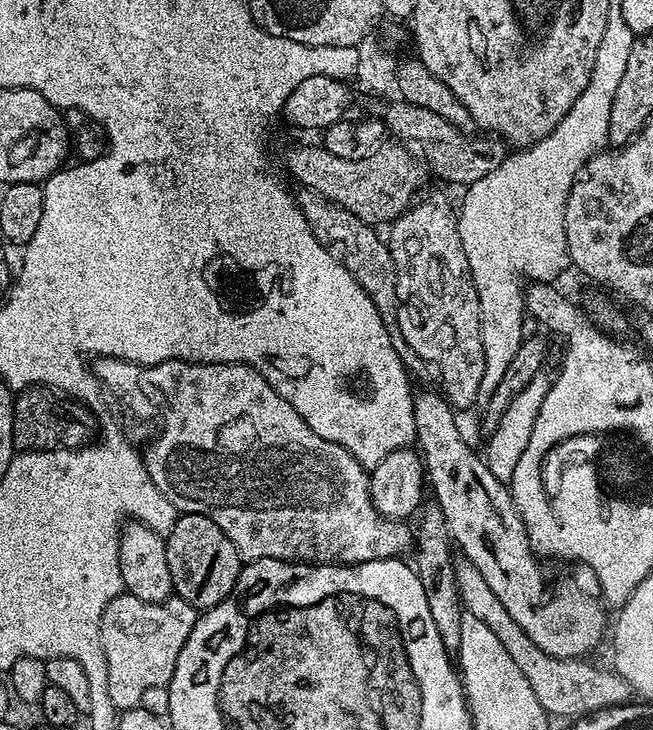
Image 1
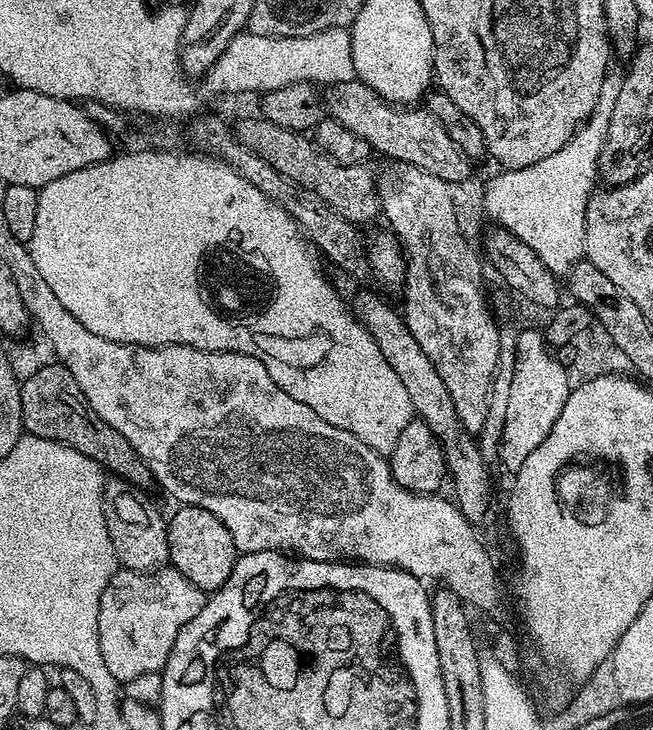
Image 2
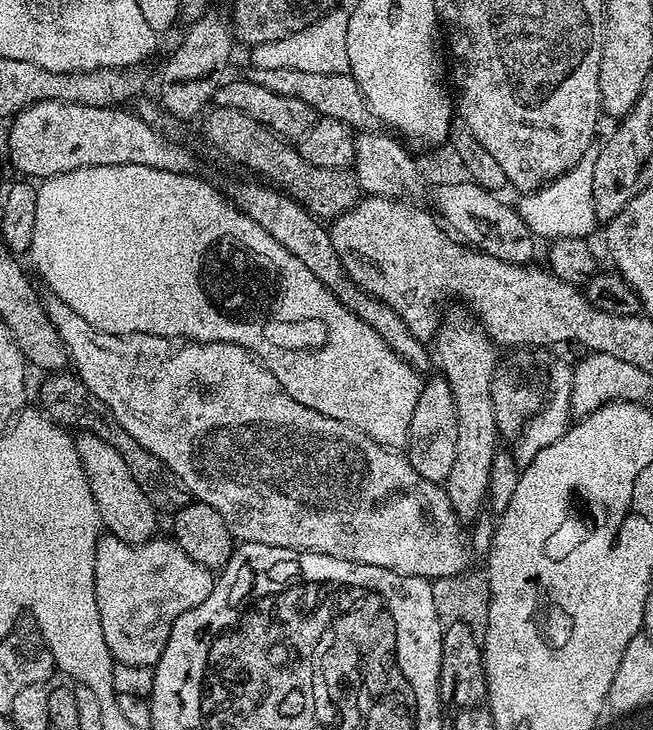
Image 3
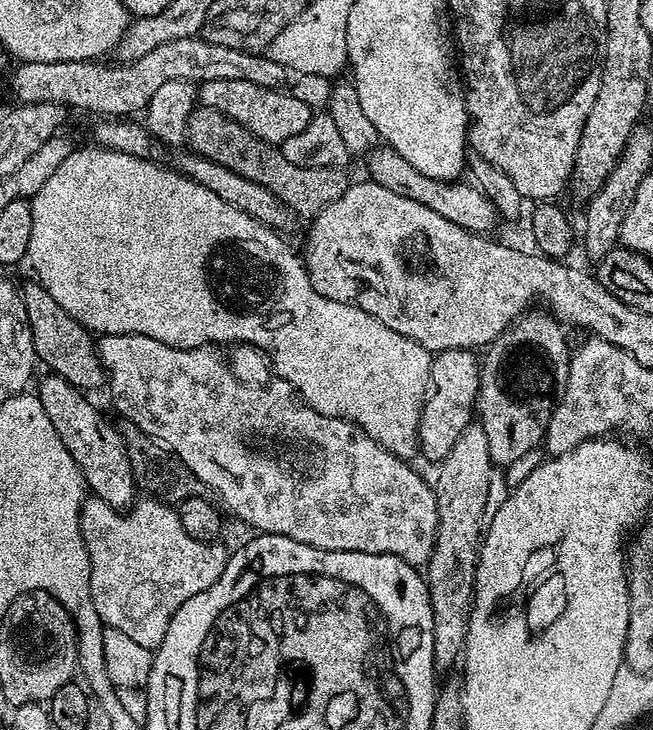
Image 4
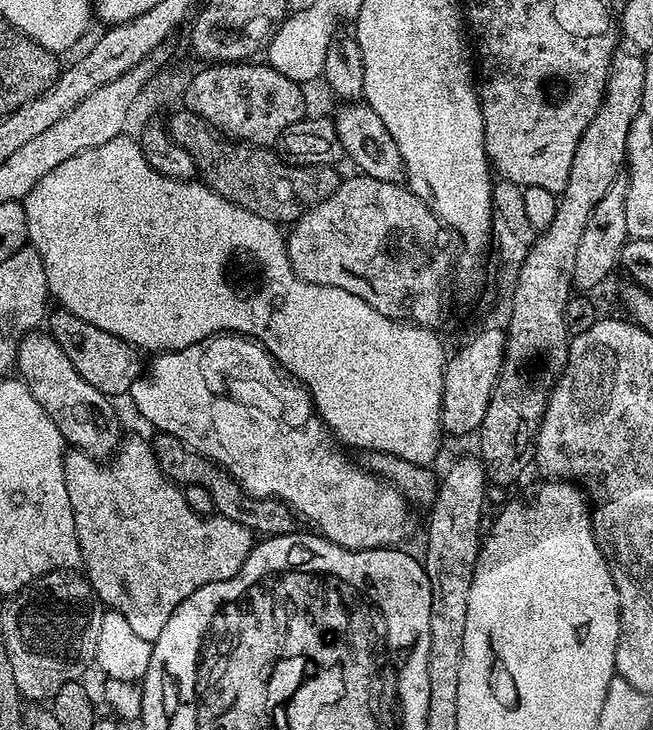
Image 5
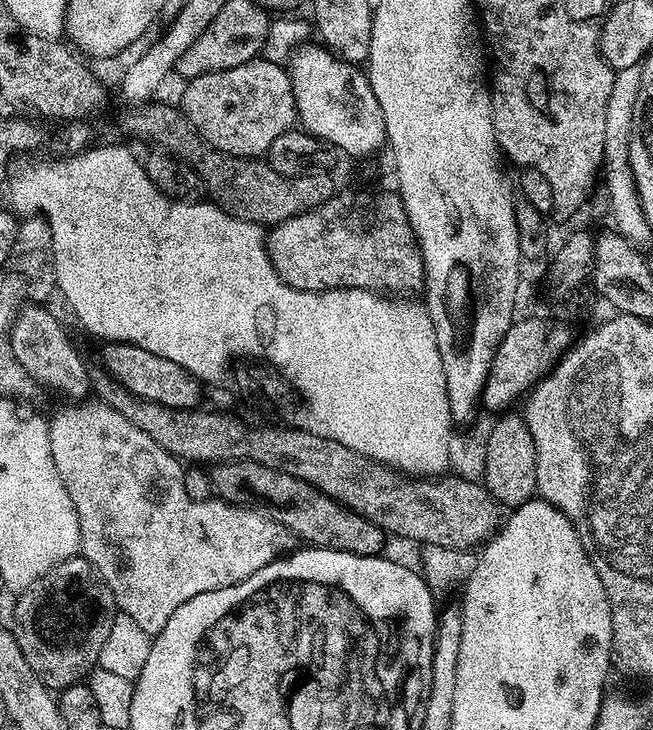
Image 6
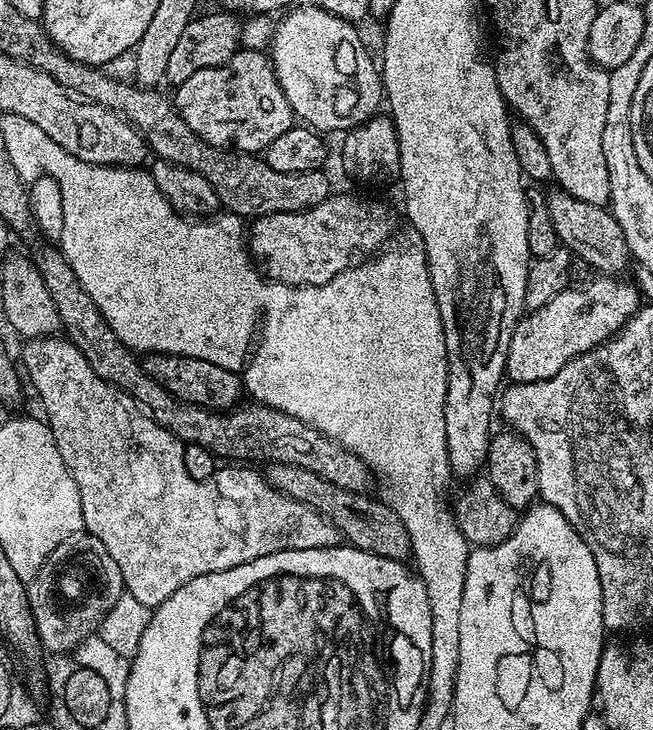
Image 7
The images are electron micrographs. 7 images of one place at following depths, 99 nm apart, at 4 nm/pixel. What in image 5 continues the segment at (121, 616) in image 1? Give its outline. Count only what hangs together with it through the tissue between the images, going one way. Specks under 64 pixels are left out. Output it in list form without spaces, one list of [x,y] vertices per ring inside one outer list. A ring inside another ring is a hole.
[[[132,436],[123,441],[122,447],[107,461],[108,468],[103,468],[101,461],[94,456],[87,456],[79,450],[68,450],[64,453],[64,473],[66,474],[66,495],[70,497],[70,510],[74,514],[74,530],[80,543],[80,558],[82,561],[83,571],[86,573],[88,580],[92,583],[92,588],[98,594],[100,603],[107,606],[111,611],[120,612],[130,622],[136,634],[142,638],[154,641],[158,634],[162,634],[166,622],[170,622],[170,614],[178,610],[178,606],[194,590],[206,586],[210,582],[222,582],[226,578],[234,578],[242,570],[246,558],[252,553],[254,547],[254,533],[246,526],[234,522],[230,518],[213,514],[211,516],[200,516],[190,506],[186,506],[181,485],[169,480],[166,473],[161,470],[156,461],[156,455],[152,453],[152,445],[147,439],[143,440],[140,436]]]

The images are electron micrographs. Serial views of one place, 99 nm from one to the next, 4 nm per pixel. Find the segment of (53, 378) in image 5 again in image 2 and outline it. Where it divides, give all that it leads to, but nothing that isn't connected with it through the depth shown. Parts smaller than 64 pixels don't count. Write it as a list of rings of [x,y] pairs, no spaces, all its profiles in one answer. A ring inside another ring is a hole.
[[[123,478],[109,479],[104,485],[104,507],[112,551],[123,567],[151,573],[169,563],[168,520],[152,505],[144,490]]]

